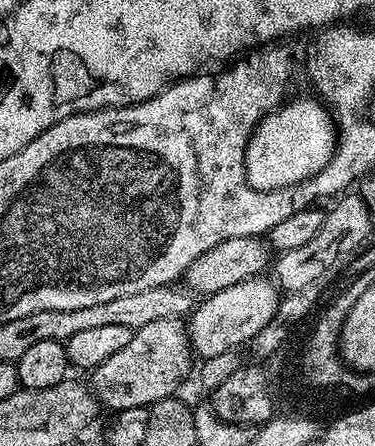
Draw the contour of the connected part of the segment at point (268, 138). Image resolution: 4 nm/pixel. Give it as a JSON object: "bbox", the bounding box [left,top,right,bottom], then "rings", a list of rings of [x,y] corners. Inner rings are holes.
{"bbox":[245,99,337,191],"rings":[[[318,99],[291,101],[264,115],[245,151],[247,182],[254,189],[273,191],[301,183],[329,163],[335,150],[337,126],[330,109]]]}

